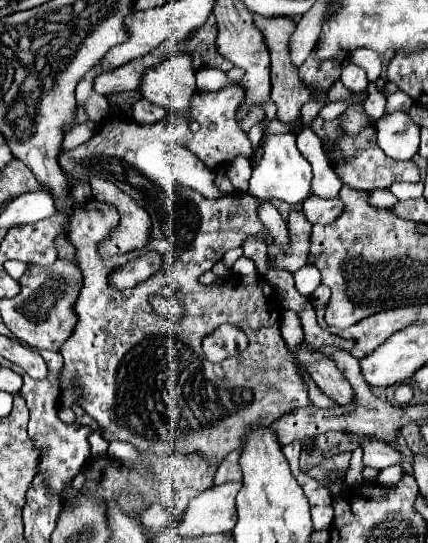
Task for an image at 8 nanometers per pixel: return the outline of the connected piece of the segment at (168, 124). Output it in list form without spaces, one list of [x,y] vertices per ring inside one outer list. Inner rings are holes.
[[[227,86],[215,92],[197,90],[191,102],[193,120],[201,124],[197,132],[191,132],[177,114],[151,126],[141,126],[125,116],[113,116],[105,120],[85,144],[73,150],[61,150],[57,156],[61,170],[69,178],[69,188],[75,186],[77,180],[87,182],[89,176],[103,176],[133,196],[153,218],[151,240],[145,248],[157,250],[165,258],[165,266],[161,266],[153,278],[145,280],[141,286],[115,292],[115,288],[107,284],[107,274],[129,258],[139,256],[141,250],[101,258],[99,244],[119,226],[119,214],[111,206],[85,202],[81,216],[71,216],[67,238],[75,248],[75,260],[83,270],[85,282],[75,304],[79,322],[61,350],[63,368],[59,372],[59,386],[61,390],[79,390],[77,404],[97,420],[105,440],[125,440],[155,456],[197,454],[211,464],[211,472],[217,470],[217,464],[229,452],[241,446],[245,426],[273,424],[283,414],[311,406],[311,400],[307,382],[281,336],[277,318],[269,318],[279,316],[281,308],[275,290],[261,276],[235,276],[219,286],[203,286],[197,278],[207,266],[219,262],[225,250],[241,246],[247,236],[255,234],[267,236],[267,254],[279,268],[295,272],[309,260],[311,224],[301,212],[289,214],[287,228],[291,234],[291,250],[285,254],[273,244],[271,234],[257,218],[257,202],[251,196],[227,194],[221,198],[205,198],[185,186],[169,186],[169,192],[149,192],[145,160],[141,160],[139,148],[143,138],[179,142],[187,150],[201,150],[199,158],[209,168],[229,164],[229,160],[241,154],[251,158],[253,144],[235,122],[241,98],[243,90],[239,86]],[[153,296],[175,296],[185,310],[183,318],[175,324],[159,316],[151,306]],[[221,324],[241,328],[249,346],[233,358],[211,364],[201,350],[201,340]]]

